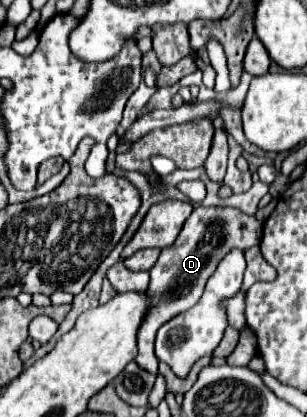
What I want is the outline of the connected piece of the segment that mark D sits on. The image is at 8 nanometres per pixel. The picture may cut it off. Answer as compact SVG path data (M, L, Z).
M197 206L193 214L187 218L181 234L177 236L175 244L169 248L163 248L155 268L151 268L151 282L147 296L151 300L145 316L143 316L143 328L137 332L137 346L139 354L135 362L151 372L157 374L157 356L153 352L153 342L155 342L155 328L145 328L145 326L163 326L167 320L177 316L179 312L185 312L193 308L203 290L207 280L213 276L217 264L235 248L247 250L261 240L261 228L263 224L255 218L249 216L237 208L227 208L227 206Z

